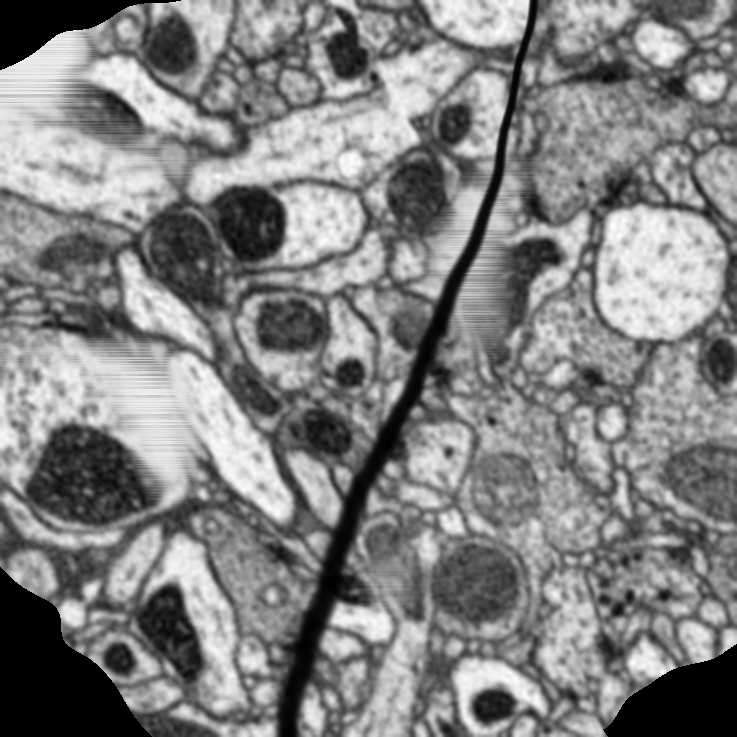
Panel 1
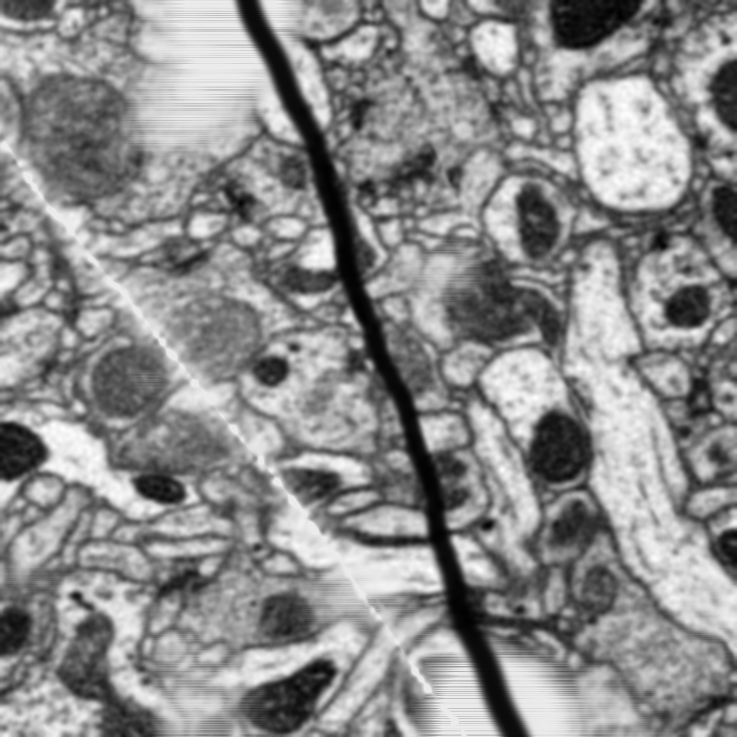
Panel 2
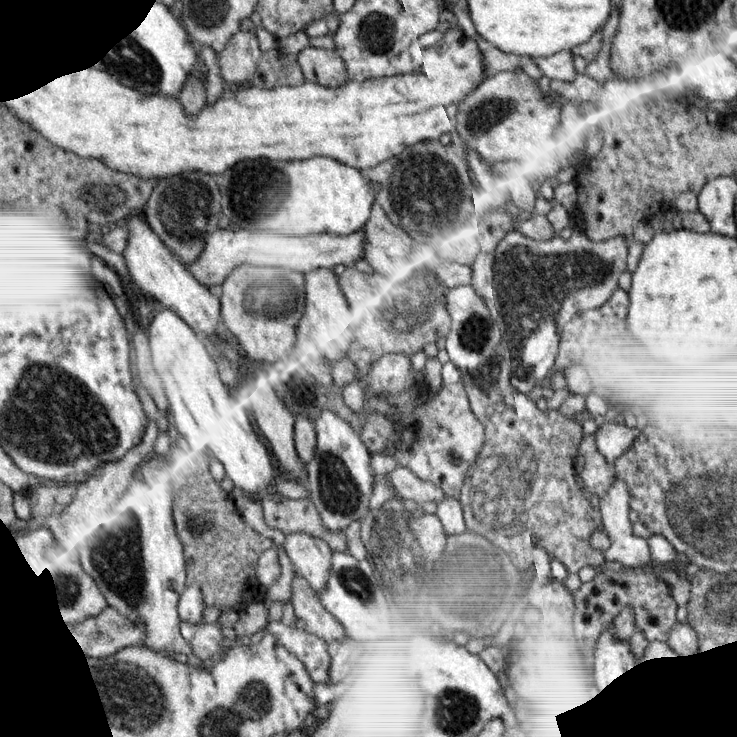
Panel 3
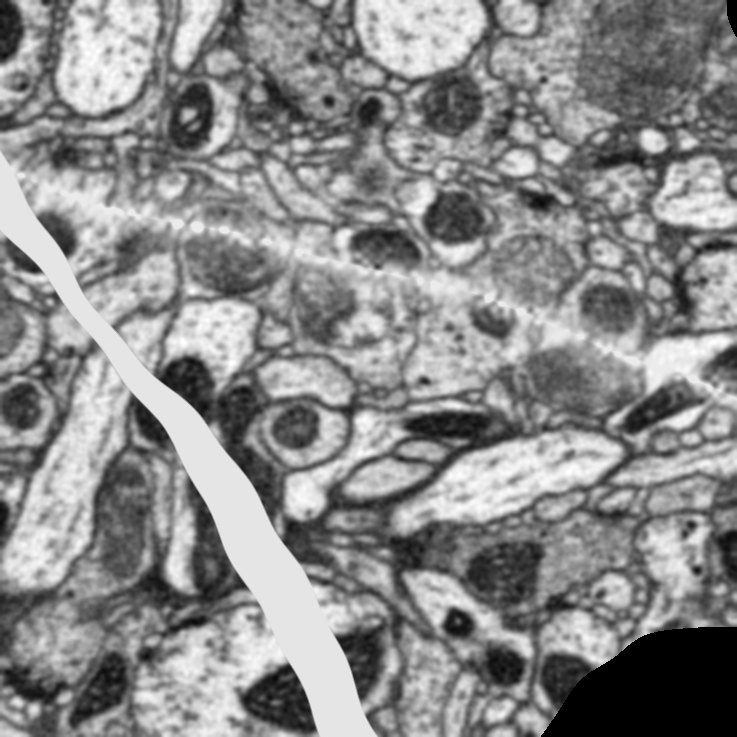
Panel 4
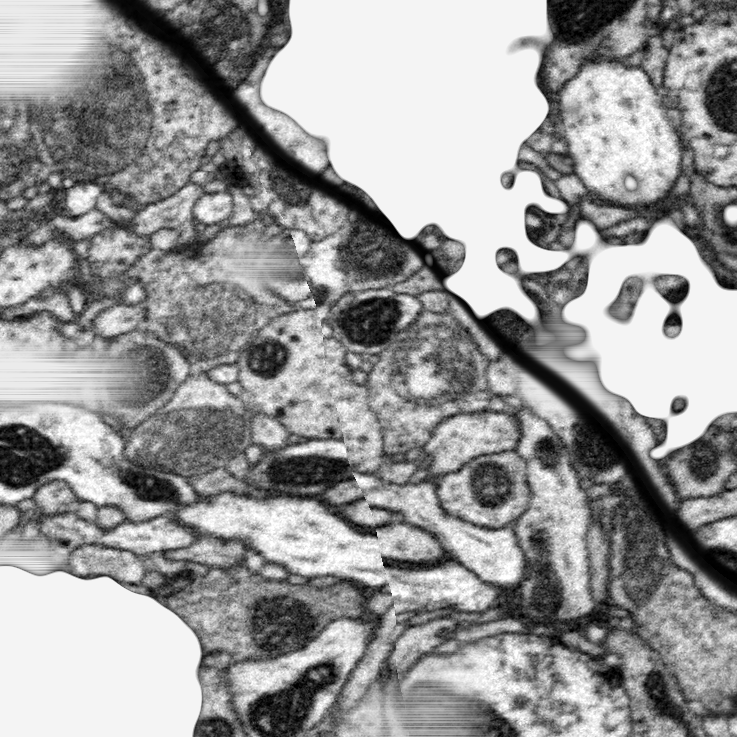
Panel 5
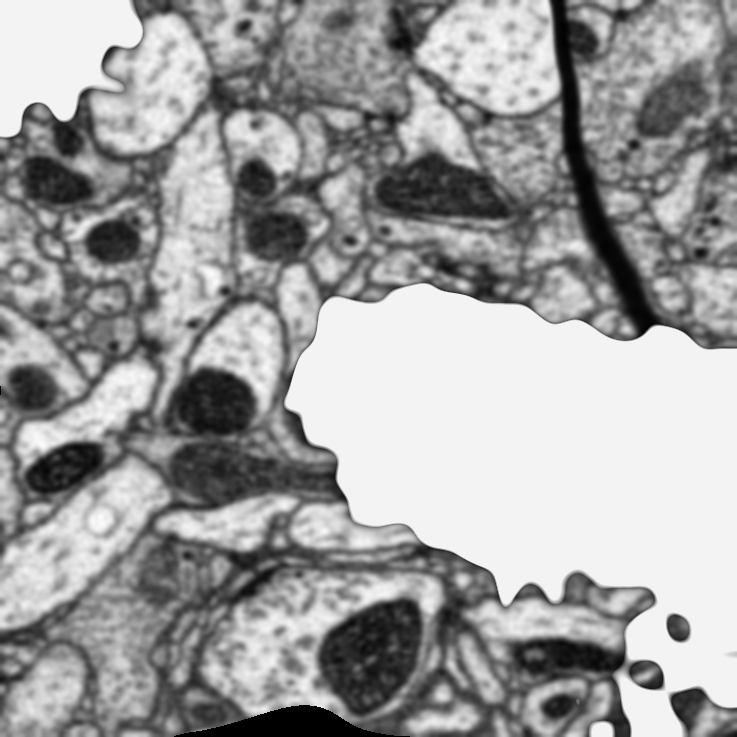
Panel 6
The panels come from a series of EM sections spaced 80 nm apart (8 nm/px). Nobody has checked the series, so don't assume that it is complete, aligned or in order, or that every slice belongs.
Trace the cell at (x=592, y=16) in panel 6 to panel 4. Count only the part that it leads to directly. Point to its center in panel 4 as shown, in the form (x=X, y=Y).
(x=515, y=16)

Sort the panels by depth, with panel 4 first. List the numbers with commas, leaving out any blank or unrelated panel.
4, 5, 2, 3, 1, 6

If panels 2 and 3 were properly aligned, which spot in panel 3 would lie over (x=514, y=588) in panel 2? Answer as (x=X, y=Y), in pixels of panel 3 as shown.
(x=147, y=273)

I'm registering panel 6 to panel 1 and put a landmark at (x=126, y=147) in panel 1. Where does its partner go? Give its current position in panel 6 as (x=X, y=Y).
(x=97, y=469)

